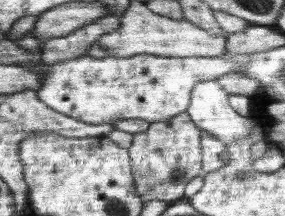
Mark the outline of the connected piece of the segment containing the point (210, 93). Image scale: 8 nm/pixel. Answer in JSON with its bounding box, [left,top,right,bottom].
[187,80,254,144]

